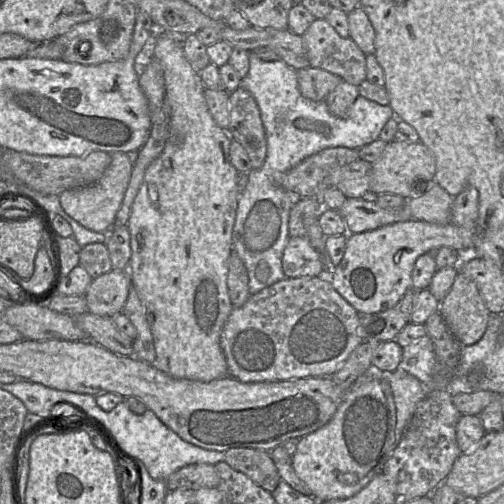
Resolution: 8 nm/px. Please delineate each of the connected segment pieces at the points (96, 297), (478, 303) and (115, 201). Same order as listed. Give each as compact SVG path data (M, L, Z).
M114 270L94 278L84 298L88 312L113 318L122 312L131 287L128 270Z
M460 271L441 301L439 311L463 346L473 345L481 339L490 317L476 282Z
M125 152L109 154L111 156L110 164L96 182L85 187L65 190L59 195L63 210L80 225L94 232L108 233L113 227L133 167L133 154Z

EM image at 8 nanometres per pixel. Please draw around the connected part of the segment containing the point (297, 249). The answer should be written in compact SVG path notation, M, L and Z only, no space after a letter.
M307 236L290 237L282 258L286 278L324 278L327 268L327 259L312 246Z

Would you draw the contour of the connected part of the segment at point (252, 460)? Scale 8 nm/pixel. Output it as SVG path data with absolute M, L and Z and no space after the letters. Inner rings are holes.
M247 448L230 449L225 452L225 462L270 493L277 488L281 480L270 453L266 451Z

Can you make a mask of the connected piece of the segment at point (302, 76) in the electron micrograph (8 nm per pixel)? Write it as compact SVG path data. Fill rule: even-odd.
M319 68L297 70L297 82L301 95L312 101L325 100L328 94L342 81L338 75Z

